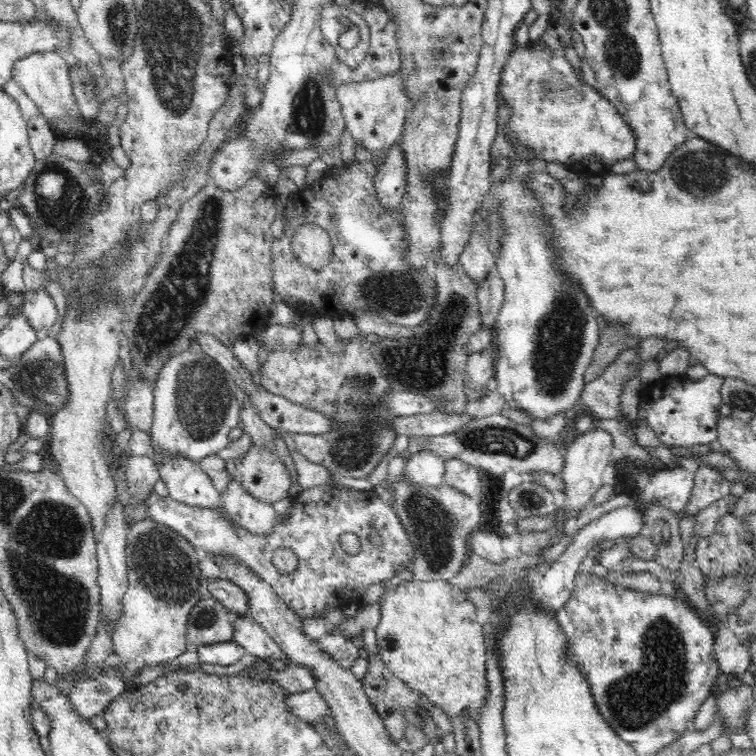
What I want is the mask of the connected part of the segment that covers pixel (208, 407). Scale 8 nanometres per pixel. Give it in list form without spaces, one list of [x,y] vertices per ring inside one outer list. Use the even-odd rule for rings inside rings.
[[[186,350],[160,370],[153,388],[154,425],[151,429],[154,445],[165,456],[183,456],[200,462],[204,456],[216,454],[232,443],[228,434],[238,427],[242,408],[238,401],[234,379],[204,352]]]

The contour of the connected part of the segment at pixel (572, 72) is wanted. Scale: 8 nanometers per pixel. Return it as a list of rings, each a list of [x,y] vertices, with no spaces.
[[[529,42],[523,49],[514,48],[501,72],[499,121],[503,125],[501,132],[509,137],[509,142],[531,148],[538,154],[538,159],[547,164],[560,163],[586,179],[594,175],[604,177],[612,172],[611,168],[617,162],[634,159],[636,139],[628,121],[624,120],[617,108],[600,94],[596,86],[582,81],[582,71],[576,71],[564,53],[550,53],[548,47],[532,49],[532,43]]]

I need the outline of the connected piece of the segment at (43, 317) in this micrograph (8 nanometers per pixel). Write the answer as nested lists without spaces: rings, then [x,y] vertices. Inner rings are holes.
[[[46,288],[24,291],[22,313],[40,335],[58,321],[59,317],[56,303]]]

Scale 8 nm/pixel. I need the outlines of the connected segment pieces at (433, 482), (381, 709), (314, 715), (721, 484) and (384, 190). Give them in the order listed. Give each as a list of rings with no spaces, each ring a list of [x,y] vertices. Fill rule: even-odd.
[[[423,449],[407,460],[403,474],[405,482],[420,488],[424,488],[424,486],[436,488],[444,483],[444,477],[445,460],[433,452]]]
[[[378,652],[370,654],[368,660],[368,672],[362,678],[362,684],[365,693],[371,700],[372,706],[376,709],[377,715],[384,721],[388,734],[396,743],[404,738],[404,729],[407,721],[415,727],[423,730],[423,720],[431,717],[431,713],[423,708],[423,701],[420,694],[410,689],[403,680],[400,680],[393,672],[386,666],[386,663],[380,658]],[[420,707],[424,712],[419,712]]]
[[[316,690],[307,694],[290,694],[286,698],[286,705],[288,705],[290,712],[298,715],[298,718],[311,725],[331,724],[331,726],[335,727],[326,699],[322,699],[322,695],[316,692]]]
[[[708,465],[707,467],[695,467],[694,486],[692,487],[692,496],[686,506],[686,510],[681,516],[696,516],[702,510],[714,504],[714,502],[730,495],[730,486],[732,483],[726,479],[716,467]]]
[[[399,140],[383,154],[385,162],[380,164],[373,185],[380,204],[386,210],[401,209],[400,200],[407,192],[406,159]]]

